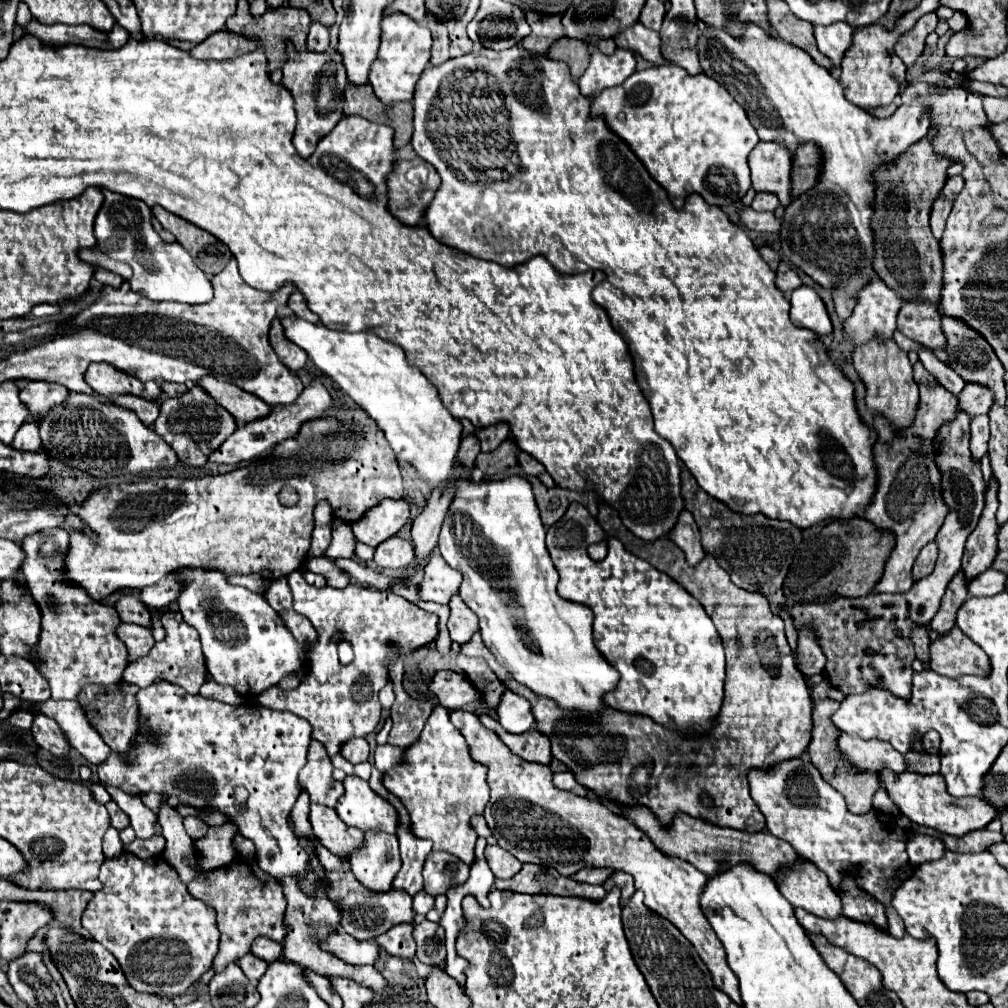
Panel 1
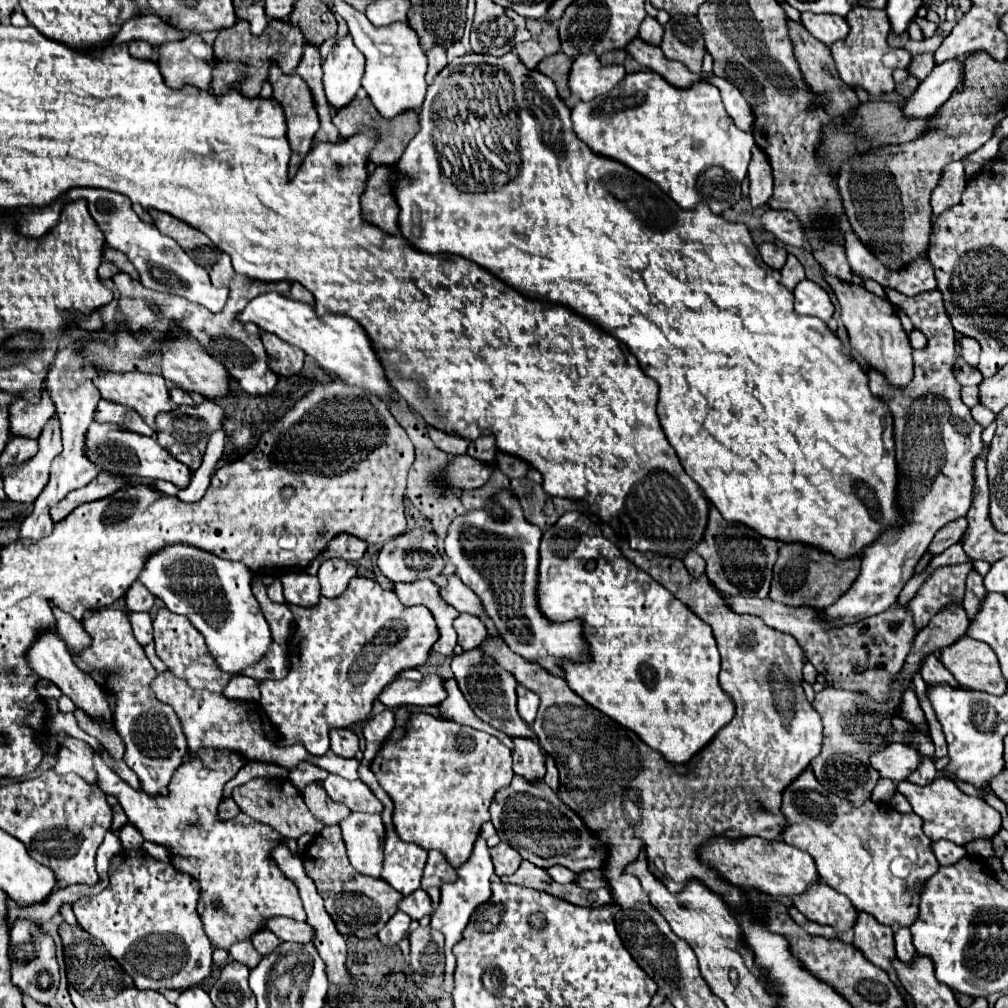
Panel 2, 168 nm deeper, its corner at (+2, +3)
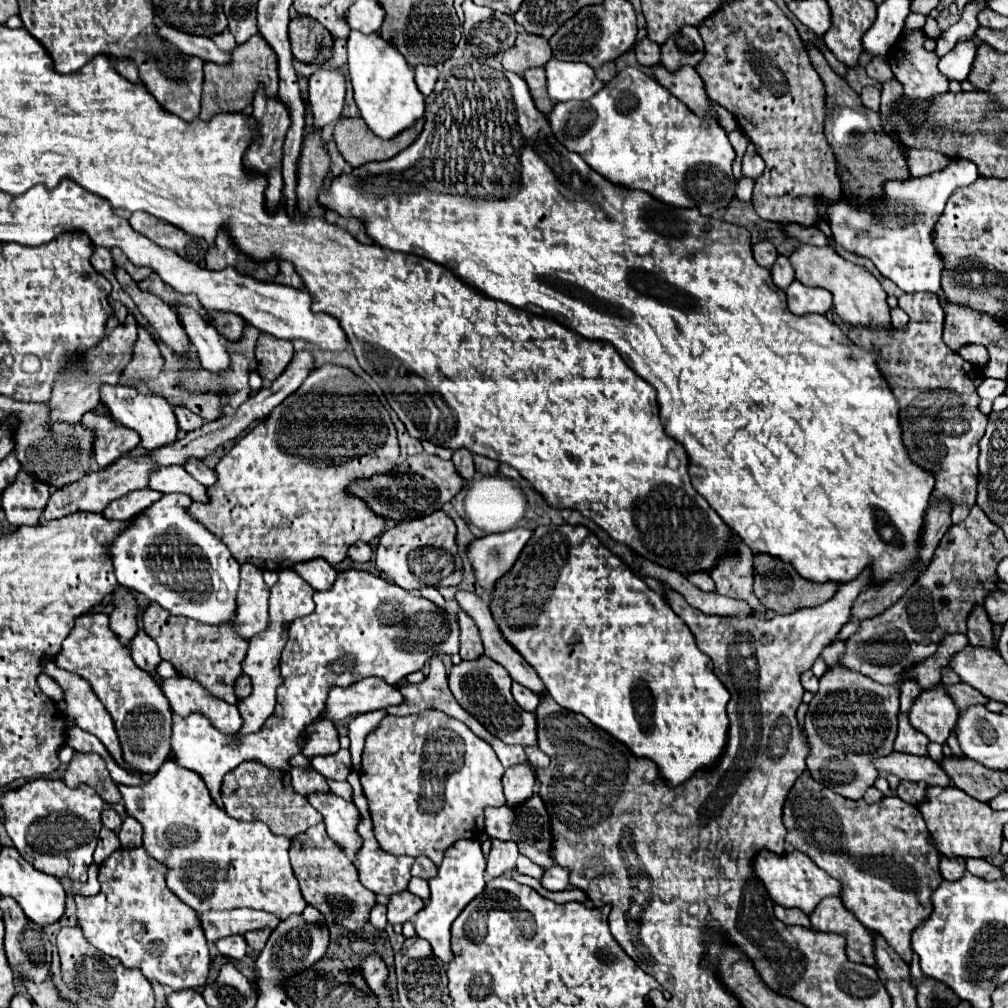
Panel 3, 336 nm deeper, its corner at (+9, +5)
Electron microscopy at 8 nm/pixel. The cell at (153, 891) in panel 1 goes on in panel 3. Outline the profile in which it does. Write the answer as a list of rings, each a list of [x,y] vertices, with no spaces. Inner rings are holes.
[[[143,847],[139,849],[119,849],[99,867],[101,893],[95,897],[75,897],[79,927],[83,929],[87,941],[95,945],[101,953],[117,957],[127,967],[139,967],[149,981],[159,981],[171,991],[197,989],[203,987],[209,977],[209,947],[203,931],[199,931],[199,917],[191,907],[187,907],[177,895],[173,895],[163,879],[163,863],[147,855]]]

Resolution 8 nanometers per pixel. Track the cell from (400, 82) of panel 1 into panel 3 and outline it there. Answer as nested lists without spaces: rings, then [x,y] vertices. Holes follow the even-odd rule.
[[[351,31],[349,35],[349,73],[353,83],[353,97],[357,109],[367,127],[381,139],[393,139],[407,127],[411,127],[425,113],[425,97],[415,85],[413,69],[407,67],[403,55],[391,47],[385,39],[375,35],[363,35]]]

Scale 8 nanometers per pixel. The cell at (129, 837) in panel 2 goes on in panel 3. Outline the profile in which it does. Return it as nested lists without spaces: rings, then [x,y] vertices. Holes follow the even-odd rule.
[[[133,817],[123,819],[123,825],[117,835],[119,835],[121,847],[139,847],[143,843],[143,827]]]

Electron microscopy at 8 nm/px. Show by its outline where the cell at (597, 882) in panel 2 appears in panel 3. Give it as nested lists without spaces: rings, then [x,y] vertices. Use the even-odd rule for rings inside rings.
[[[549,867],[543,871],[543,877],[539,879],[539,883],[545,887],[545,889],[551,889],[551,891],[561,891],[561,889],[567,889],[567,871],[563,871],[561,867]]]

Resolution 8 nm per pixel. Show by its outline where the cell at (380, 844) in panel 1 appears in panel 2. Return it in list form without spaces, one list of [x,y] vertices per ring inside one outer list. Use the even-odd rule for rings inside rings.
[[[352,813],[342,821],[342,837],[352,867],[368,877],[380,877],[384,865],[384,823],[380,815]]]

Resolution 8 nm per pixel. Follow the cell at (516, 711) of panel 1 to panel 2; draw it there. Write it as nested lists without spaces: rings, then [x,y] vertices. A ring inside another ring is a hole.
[[[522,685],[516,687],[516,693],[518,693],[518,713],[520,713],[520,717],[524,719],[524,723],[532,725],[532,721],[536,717],[536,709],[538,709],[538,695],[530,693]]]

